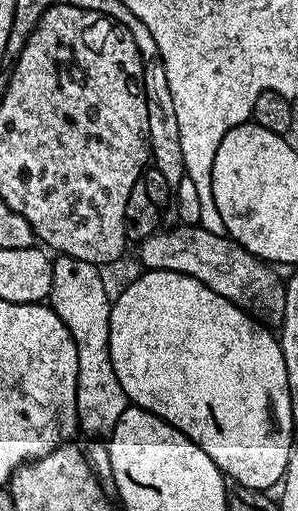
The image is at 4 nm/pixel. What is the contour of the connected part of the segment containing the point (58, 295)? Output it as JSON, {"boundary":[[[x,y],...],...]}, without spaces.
{"boundary":[[[58,254],[56,258],[52,260],[52,265],[53,284],[49,290],[48,302],[51,304],[53,312],[55,312],[63,321],[63,325],[67,325],[67,329],[75,341],[75,349],[79,353],[79,369],[77,370],[77,422],[82,432],[86,431],[87,434],[93,435],[89,437],[101,437],[106,433],[112,432],[113,426],[119,421],[119,417],[123,417],[125,408],[130,406],[128,397],[123,393],[123,385],[119,385],[119,377],[115,377],[115,369],[111,365],[111,357],[109,356],[109,309],[111,306],[111,295],[108,295],[108,293],[105,292],[105,283],[101,280],[100,273],[97,272],[100,271],[98,264],[79,261],[70,255]]]}

